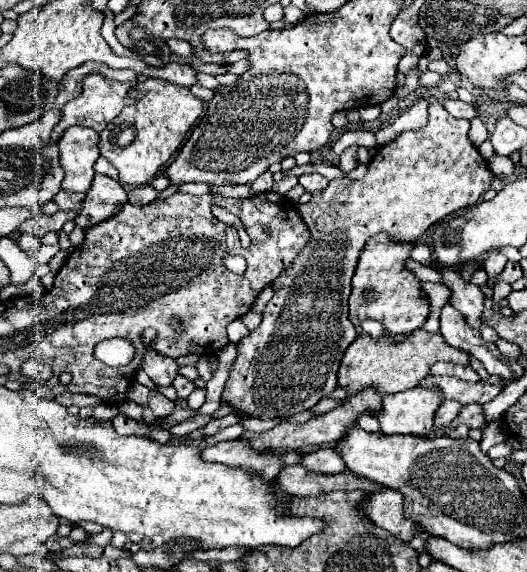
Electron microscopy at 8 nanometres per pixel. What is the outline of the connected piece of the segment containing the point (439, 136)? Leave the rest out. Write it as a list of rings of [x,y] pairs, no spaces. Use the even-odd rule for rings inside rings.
[[[430,102],[428,124],[420,130],[402,132],[396,140],[382,144],[370,160],[364,178],[350,180],[342,176],[330,180],[326,190],[312,194],[308,204],[296,208],[310,230],[310,244],[302,248],[294,264],[274,282],[274,296],[264,308],[262,324],[236,344],[238,356],[232,364],[232,374],[226,380],[222,398],[238,412],[270,420],[310,410],[320,398],[328,396],[338,386],[336,374],[346,348],[358,336],[348,320],[348,296],[350,280],[366,242],[380,232],[388,232],[396,240],[418,240],[434,222],[456,210],[474,206],[480,194],[490,188],[492,180],[494,174],[488,162],[468,140],[468,122],[450,116],[440,102]]]

